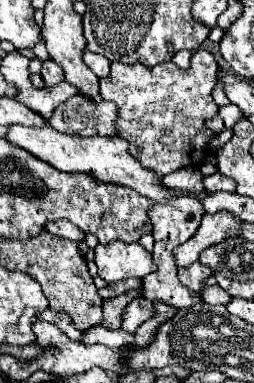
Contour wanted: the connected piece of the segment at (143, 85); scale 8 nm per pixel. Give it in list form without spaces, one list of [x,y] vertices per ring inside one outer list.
[[[198,49],[192,55],[190,69],[180,69],[172,63],[158,65],[156,69],[144,69],[144,65],[124,65],[112,63],[112,71],[108,77],[100,79],[100,95],[106,101],[118,105],[120,113],[120,137],[130,141],[132,155],[148,169],[154,169],[160,175],[168,175],[182,167],[200,167],[204,163],[204,153],[214,133],[208,133],[204,121],[218,113],[218,105],[212,99],[212,89],[216,87],[216,71],[218,63],[212,53]]]

